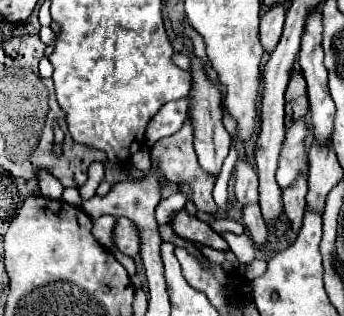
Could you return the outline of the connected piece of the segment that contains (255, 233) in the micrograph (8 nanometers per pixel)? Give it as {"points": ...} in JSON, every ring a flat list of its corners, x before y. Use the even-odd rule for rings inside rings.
{"points":[[250,203,246,207,242,207,242,221,244,221,244,227,250,231,250,237,254,239,256,245,264,245,266,243,266,223,262,219,262,213,260,213,260,207,258,203]]}

